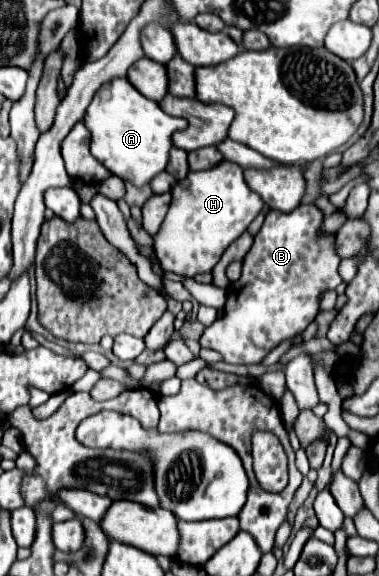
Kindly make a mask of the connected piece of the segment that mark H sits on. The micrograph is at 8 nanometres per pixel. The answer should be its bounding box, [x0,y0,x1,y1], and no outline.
[153,160,265,278]

